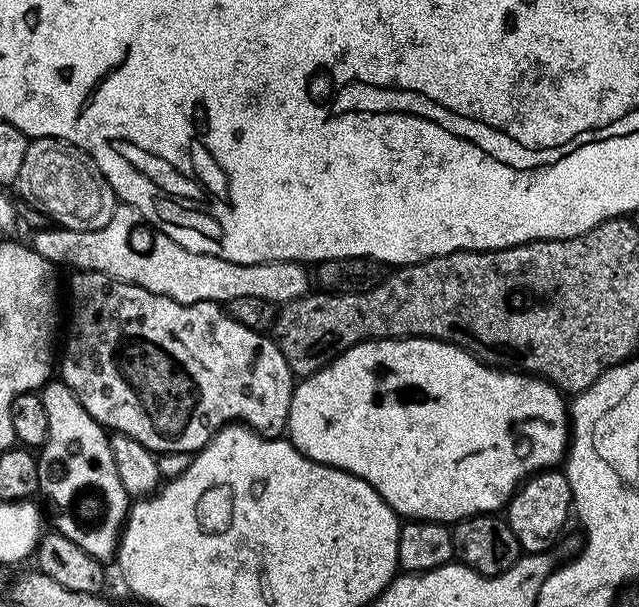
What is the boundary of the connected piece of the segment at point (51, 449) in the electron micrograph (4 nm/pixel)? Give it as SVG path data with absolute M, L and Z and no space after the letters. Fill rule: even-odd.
M47 382L40 394L44 413L48 413L48 437L37 452L38 489L41 498L46 498L45 510L48 515L50 510L54 518L53 530L70 538L93 558L113 560L132 499L124 485L120 485L110 435L93 419L88 409L80 405L76 393L72 393L67 383Z

